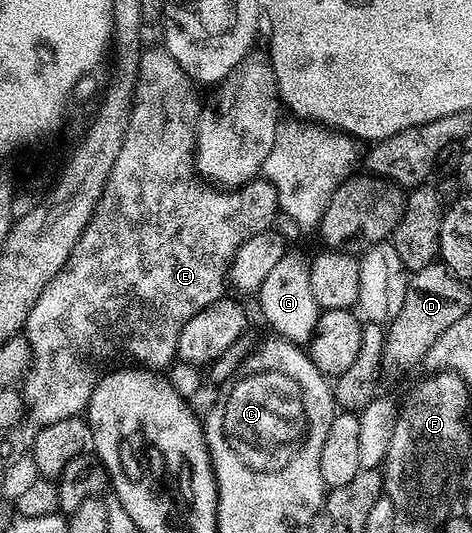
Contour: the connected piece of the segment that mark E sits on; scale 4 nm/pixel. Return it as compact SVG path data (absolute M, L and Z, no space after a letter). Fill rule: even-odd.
M146 47L141 50L138 58L138 80L134 82L134 92L129 102L130 117L126 121L124 143L120 146L120 156L116 159L116 164L112 166L112 175L108 175L108 183L96 203L92 219L88 227L84 227L72 255L68 255L68 263L64 263L64 267L52 279L52 283L44 287L40 299L36 299L26 320L24 336L31 345L33 363L30 372L26 374L20 392L24 398L25 408L28 410L28 419L30 415L30 421L34 427L85 414L96 384L94 361L104 360L109 353L114 353L117 349L123 349L128 356L138 360L135 362L139 366L148 369L162 371L173 365L178 356L180 331L184 331L184 323L188 323L188 319L192 319L196 311L204 311L204 307L216 303L223 297L228 289L230 265L233 264L234 256L240 251L240 247L248 243L248 239L263 236L271 228L269 225L273 223L274 216L279 216L276 187L272 182L255 179L249 181L247 185L219 187L200 176L194 163L194 131L198 123L198 116L202 114L203 102L198 101L198 93L194 88L196 88L195 82L182 70L180 63L172 59L172 55L166 48L149 49Z

